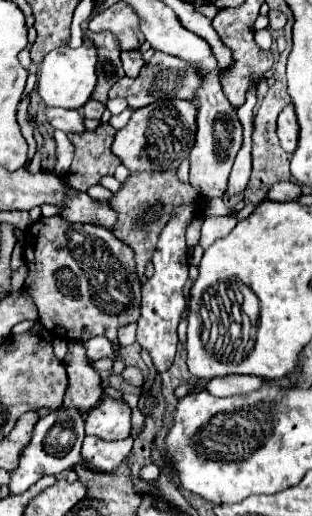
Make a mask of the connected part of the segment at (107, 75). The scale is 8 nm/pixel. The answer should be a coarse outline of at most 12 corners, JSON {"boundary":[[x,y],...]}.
{"boundary":[[84,32],[98,52],[94,100],[124,76],[112,32]]}

